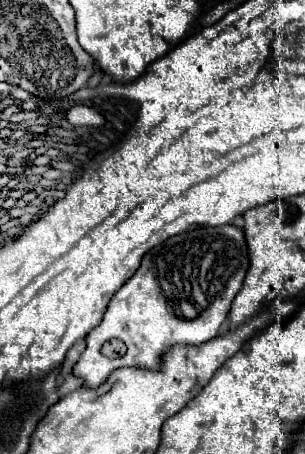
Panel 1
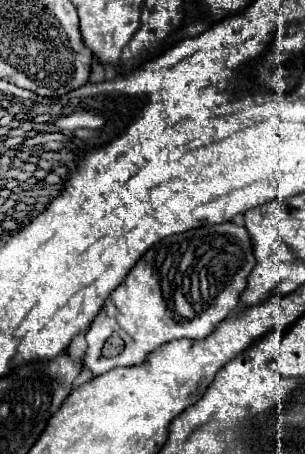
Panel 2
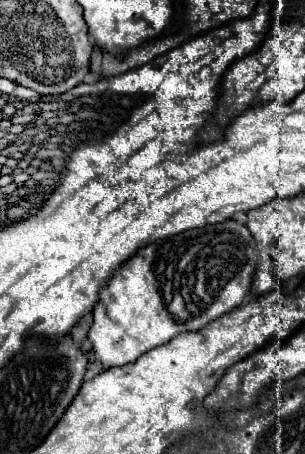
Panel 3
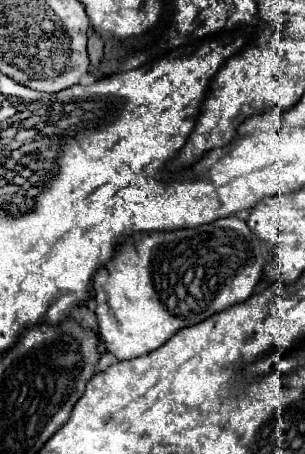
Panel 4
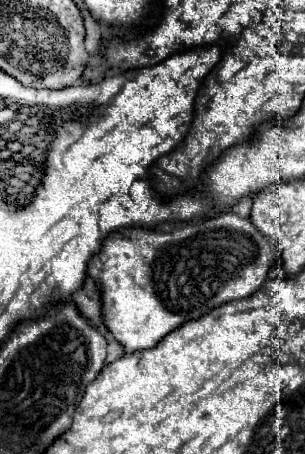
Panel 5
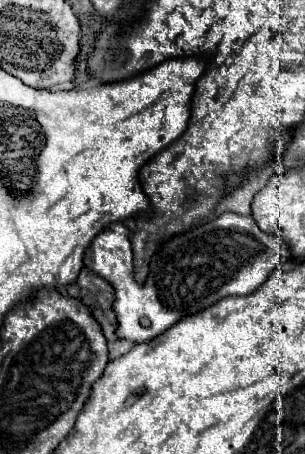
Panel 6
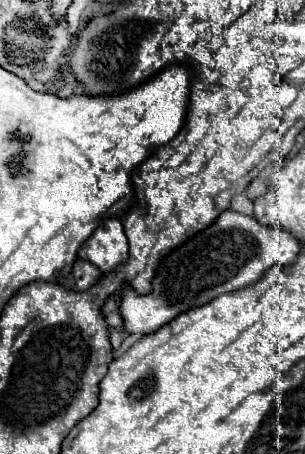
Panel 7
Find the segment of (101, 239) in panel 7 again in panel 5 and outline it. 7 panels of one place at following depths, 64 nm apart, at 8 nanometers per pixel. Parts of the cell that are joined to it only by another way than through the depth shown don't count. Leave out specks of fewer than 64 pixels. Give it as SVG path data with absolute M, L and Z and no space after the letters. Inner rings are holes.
M226 212L226 214L220 214L216 218L210 218L210 220L204 220L200 224L188 224L184 228L176 228L172 232L156 232L156 230L148 230L148 228L124 228L124 230L118 230L114 232L112 236L108 236L104 240L104 246L100 250L100 254L90 262L90 268L88 268L88 274L92 280L98 282L98 288L100 288L100 294L102 294L102 322L104 326L108 328L108 332L114 336L114 340L124 348L124 354L134 354L136 350L150 350L154 348L164 336L168 336L172 330L176 330L178 326L190 322L190 320L198 320L200 316L206 316L208 312L212 312L214 308L226 304L226 302L232 302L232 300L240 300L240 298L248 298L250 294L254 294L260 284L266 280L266 274L268 274L268 268L278 260L278 248L268 242L252 224L248 218L240 218L238 214L234 212Z

